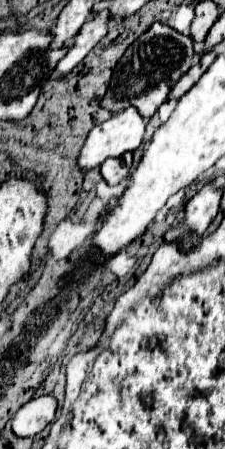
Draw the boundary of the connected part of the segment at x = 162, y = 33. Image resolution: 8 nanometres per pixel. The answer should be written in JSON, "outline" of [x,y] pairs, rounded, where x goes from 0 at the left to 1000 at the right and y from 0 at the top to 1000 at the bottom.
{"outline":[[[693,47],[560,109],[560,118],[524,136],[480,207],[453,220],[453,238],[516,252],[533,243],[560,243],[569,234],[604,234],[622,256],[667,265],[702,247],[702,238],[738,229],[764,189],[782,189],[782,180],[844,158],[862,127],[871,114],[844,78],[809,78],[782,65]]]}

